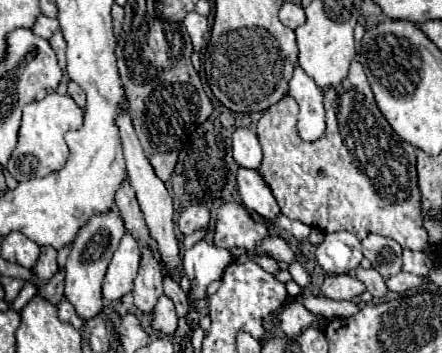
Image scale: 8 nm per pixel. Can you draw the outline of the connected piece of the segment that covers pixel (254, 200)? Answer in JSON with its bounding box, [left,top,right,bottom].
[237,167,281,221]

